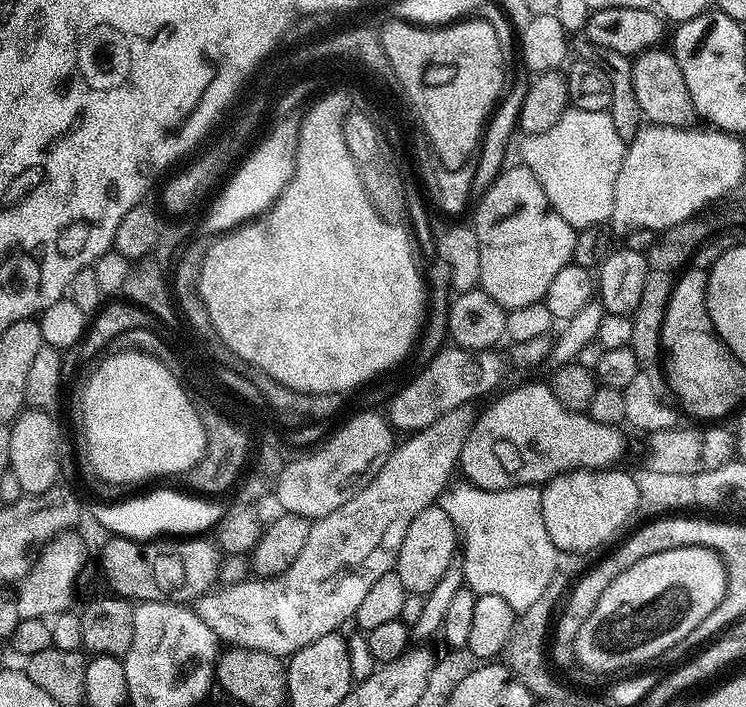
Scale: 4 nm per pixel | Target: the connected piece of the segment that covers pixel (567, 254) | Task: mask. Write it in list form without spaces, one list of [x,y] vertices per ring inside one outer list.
[[[517,166],[505,167],[492,185],[479,197],[476,208],[476,237],[482,254],[482,274],[479,287],[483,288],[494,302],[498,302],[506,310],[518,306],[530,306],[541,303],[550,287],[554,274],[562,270],[562,266],[573,263],[577,229],[571,228],[565,220],[550,206],[538,178],[530,169]]]

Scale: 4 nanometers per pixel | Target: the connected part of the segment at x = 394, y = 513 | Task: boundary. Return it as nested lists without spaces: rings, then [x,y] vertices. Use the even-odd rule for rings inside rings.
[[[471,403],[458,406],[430,426],[411,433],[401,444],[399,441],[386,458],[386,466],[365,488],[358,490],[346,506],[338,506],[312,524],[302,554],[282,574],[223,585],[198,597],[194,610],[217,641],[288,658],[302,646],[343,629],[343,624],[355,617],[370,586],[395,569],[406,526],[414,522],[414,514],[433,507],[449,486],[462,446],[476,425],[478,412],[472,408]]]

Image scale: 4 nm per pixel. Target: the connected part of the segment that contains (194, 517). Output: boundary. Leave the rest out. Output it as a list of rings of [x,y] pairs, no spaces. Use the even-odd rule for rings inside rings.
[[[162,488],[114,504],[96,504],[91,508],[90,514],[111,535],[141,542],[166,537],[198,536],[207,533],[204,531],[212,526],[217,527],[224,520],[226,510],[218,504],[219,501],[186,494]]]

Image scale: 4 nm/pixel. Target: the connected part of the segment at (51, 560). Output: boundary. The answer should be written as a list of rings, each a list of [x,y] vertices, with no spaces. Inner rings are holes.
[[[65,530],[43,545],[28,575],[19,581],[20,592],[15,593],[20,619],[51,618],[60,612],[69,611],[73,607],[72,595],[76,592],[76,579],[87,560],[88,548],[76,530]]]

